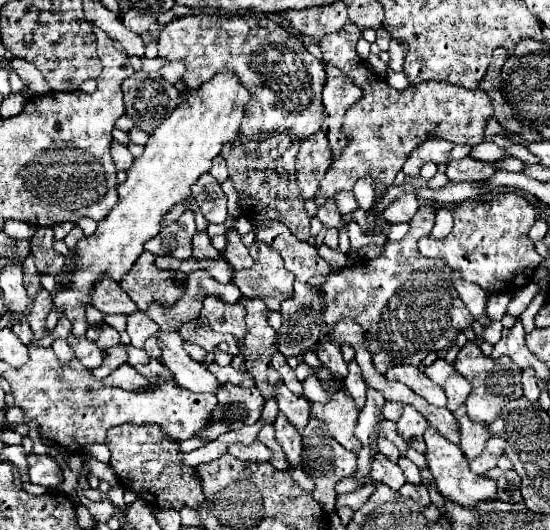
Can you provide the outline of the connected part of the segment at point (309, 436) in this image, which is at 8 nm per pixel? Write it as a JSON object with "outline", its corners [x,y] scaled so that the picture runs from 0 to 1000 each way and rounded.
{"outline":[[[573,785],[562,792],[558,808],[551,811],[551,887],[573,906],[573,928],[569,940],[587,955],[591,966],[602,966],[609,955],[609,909],[638,898],[649,883],[649,860],[627,845],[616,845],[616,834],[605,826],[591,826],[587,830],[587,796],[576,792]]]}

